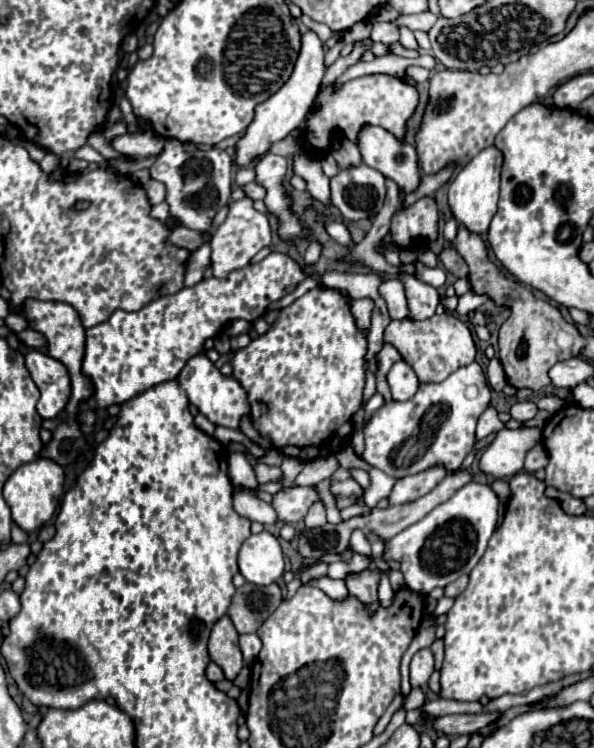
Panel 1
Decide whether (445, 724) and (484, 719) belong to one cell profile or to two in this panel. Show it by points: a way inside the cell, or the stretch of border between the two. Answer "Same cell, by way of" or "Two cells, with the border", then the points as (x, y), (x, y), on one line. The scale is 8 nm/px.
Same cell, by way of (464, 727)

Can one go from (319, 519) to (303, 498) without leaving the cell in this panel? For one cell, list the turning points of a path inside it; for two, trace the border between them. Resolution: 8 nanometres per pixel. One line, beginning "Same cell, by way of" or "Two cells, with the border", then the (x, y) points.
Two cells, with the border (302, 523), (305, 519), (305, 516), (307, 515), (307, 512), (309, 511), (309, 508), (319, 499)

